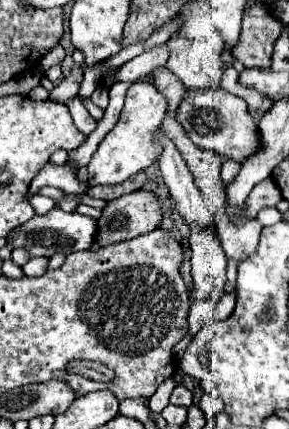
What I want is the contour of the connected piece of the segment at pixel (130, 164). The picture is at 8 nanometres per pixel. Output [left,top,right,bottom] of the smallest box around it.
[88,83,166,185]

